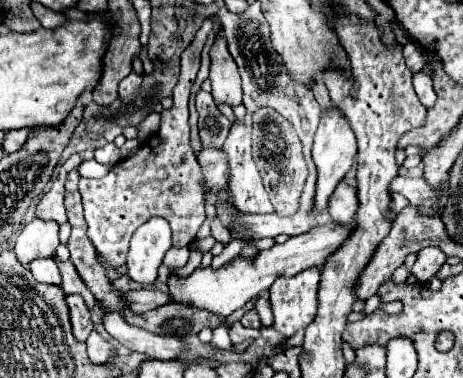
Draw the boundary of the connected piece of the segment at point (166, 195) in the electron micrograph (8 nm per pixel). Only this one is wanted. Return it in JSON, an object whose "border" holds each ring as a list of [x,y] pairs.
{"border":[[[208,16],[204,18],[188,50],[182,54],[182,72],[172,94],[174,106],[170,110],[162,110],[162,124],[158,134],[146,140],[136,156],[116,162],[114,168],[104,178],[80,180],[84,218],[88,222],[88,238],[92,240],[94,248],[108,266],[118,268],[126,262],[132,232],[152,216],[162,216],[170,222],[172,242],[176,248],[188,246],[206,218],[204,176],[190,148],[188,98],[200,68],[200,52],[204,50],[210,32],[212,32],[212,18]]]}

